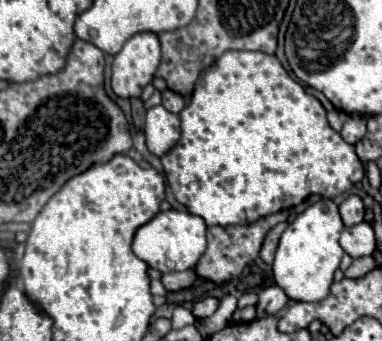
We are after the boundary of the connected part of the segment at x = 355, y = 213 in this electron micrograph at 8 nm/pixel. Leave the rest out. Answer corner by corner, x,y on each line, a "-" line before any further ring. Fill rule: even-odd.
347,196
343,204
339,206
339,212
341,212
345,226
353,226
365,220
365,206
359,196

